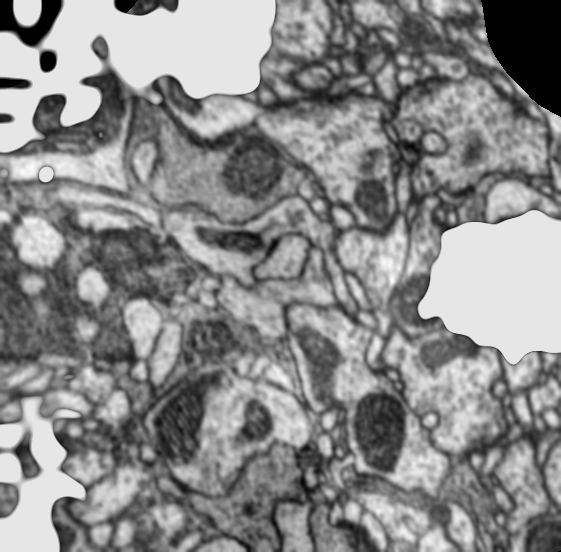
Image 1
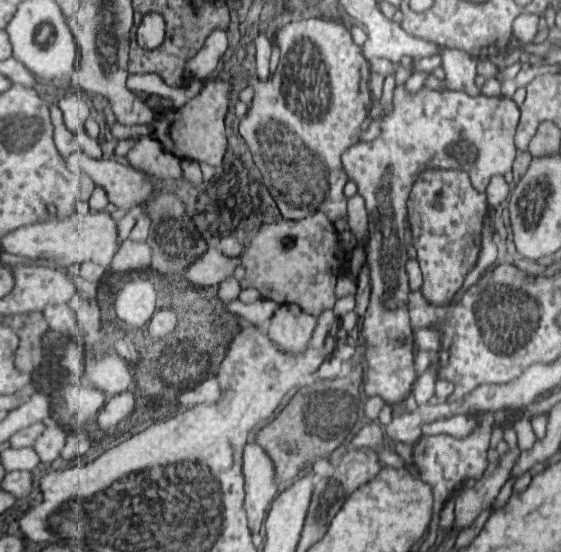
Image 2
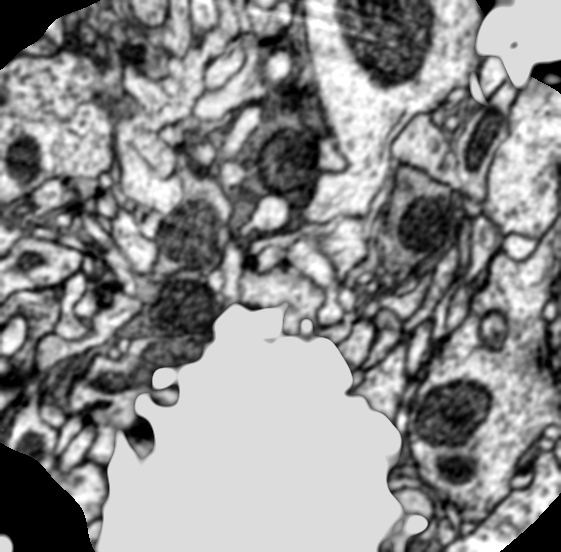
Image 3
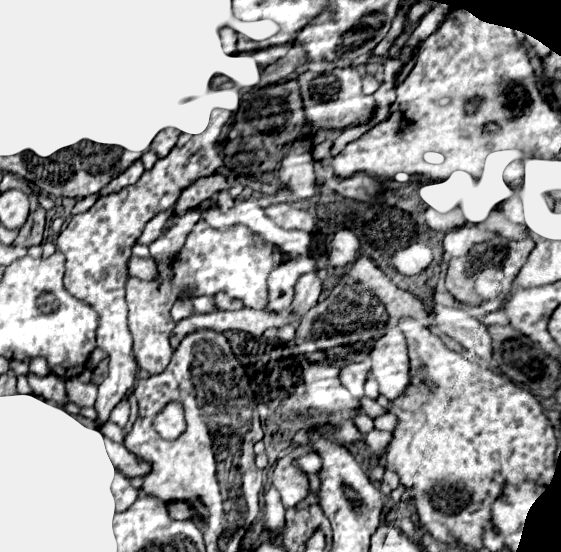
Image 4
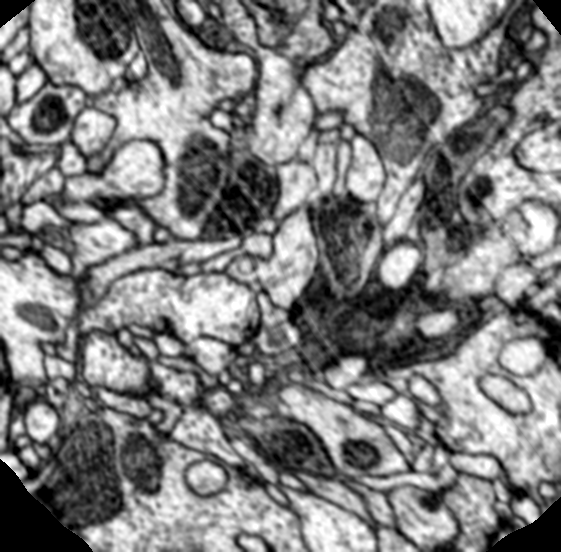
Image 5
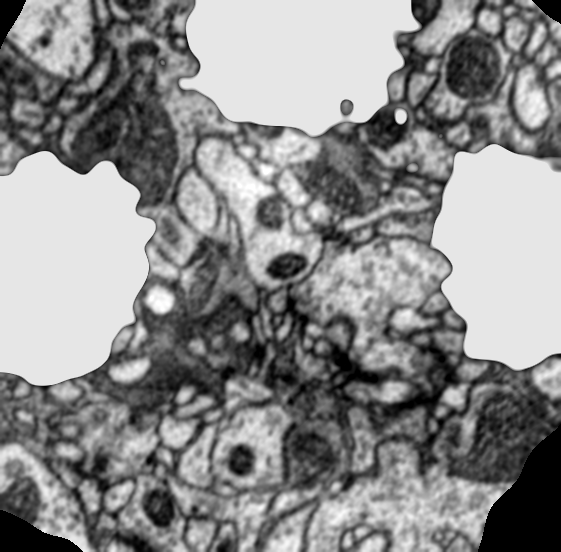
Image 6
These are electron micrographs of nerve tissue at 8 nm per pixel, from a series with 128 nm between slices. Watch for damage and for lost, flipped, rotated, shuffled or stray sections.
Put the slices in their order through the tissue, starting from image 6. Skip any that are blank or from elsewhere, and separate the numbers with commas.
6, 5, 4, 3, 2, 1

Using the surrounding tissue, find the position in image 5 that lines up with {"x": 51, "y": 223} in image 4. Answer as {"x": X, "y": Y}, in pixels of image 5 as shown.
{"x": 76, "y": 390}

